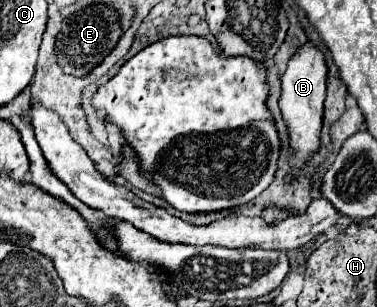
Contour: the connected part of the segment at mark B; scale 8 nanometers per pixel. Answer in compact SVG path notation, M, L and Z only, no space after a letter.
M305 42L289 58L287 70L281 80L283 80L283 94L279 98L279 106L283 112L283 120L289 128L291 146L295 148L291 166L293 170L297 170L309 158L309 154L313 154L319 148L323 102L325 102L325 80L327 80L327 66L325 66L323 52L313 42Z

